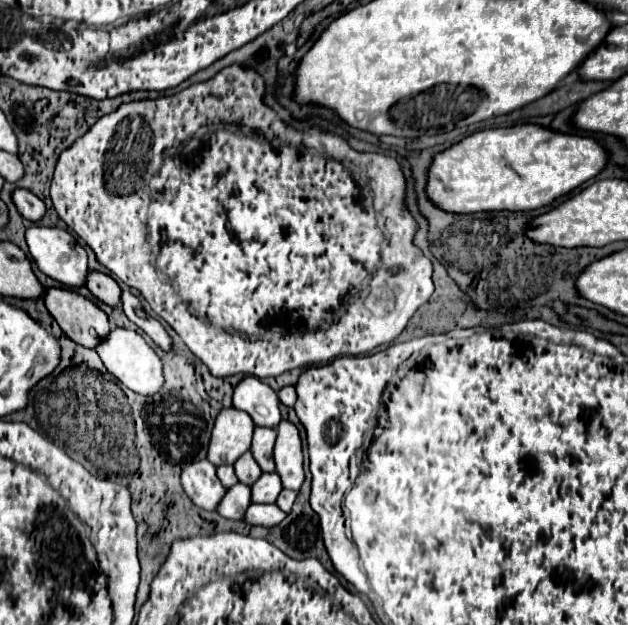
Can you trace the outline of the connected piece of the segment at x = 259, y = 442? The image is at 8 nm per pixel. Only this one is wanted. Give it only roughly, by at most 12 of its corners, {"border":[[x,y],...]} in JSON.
{"border":[[254,427],[250,453],[264,473],[272,473],[276,431]]}

